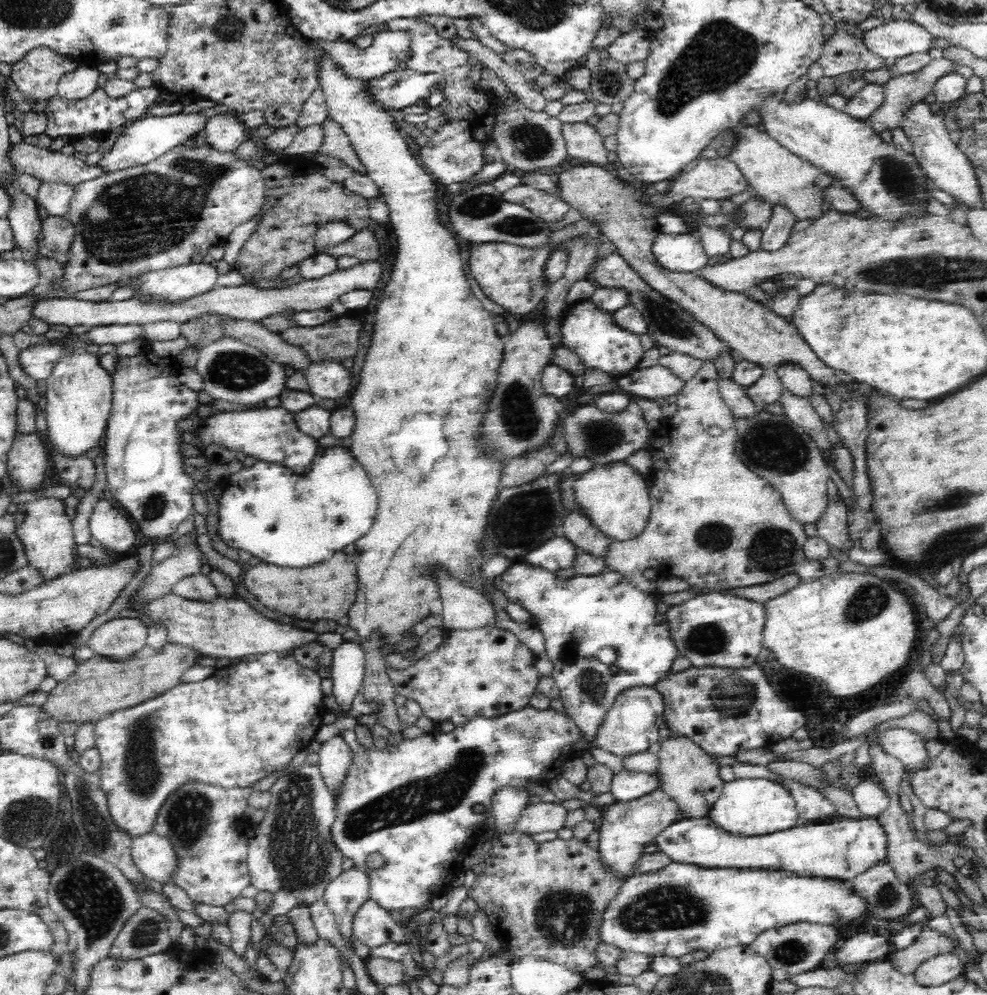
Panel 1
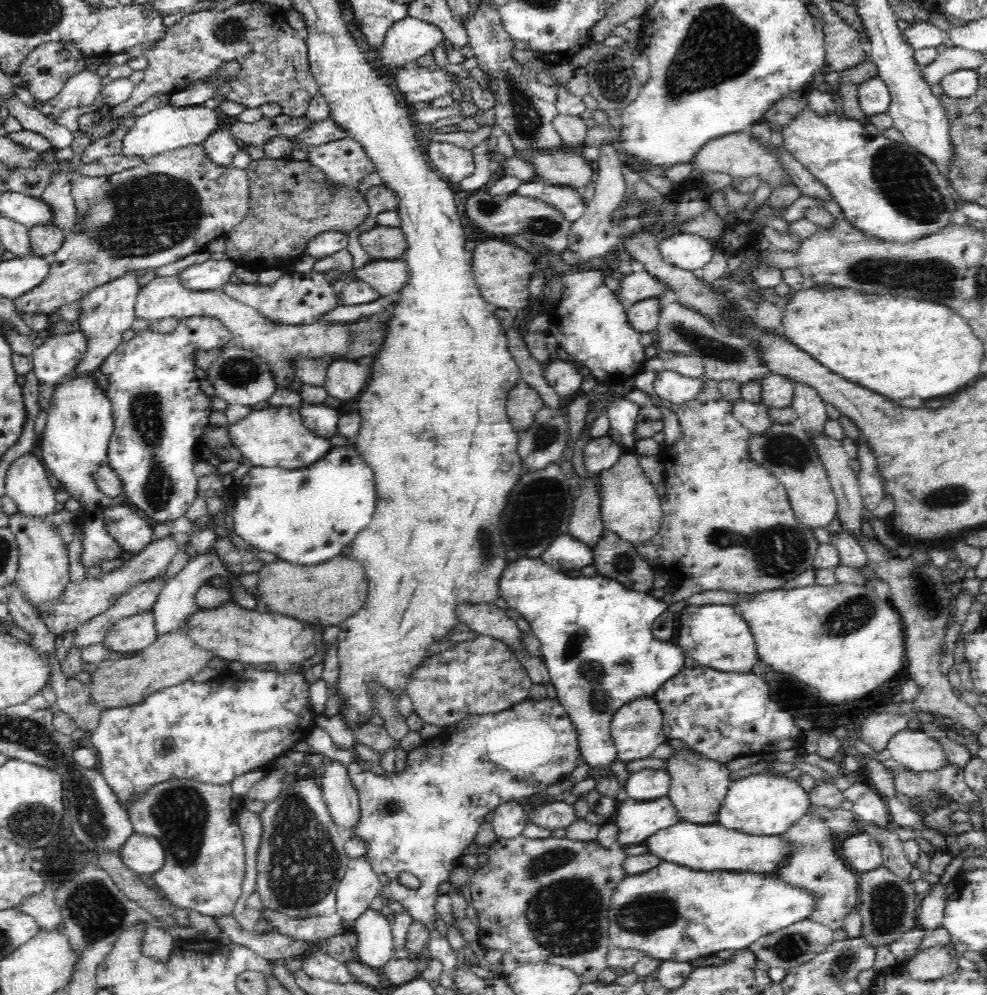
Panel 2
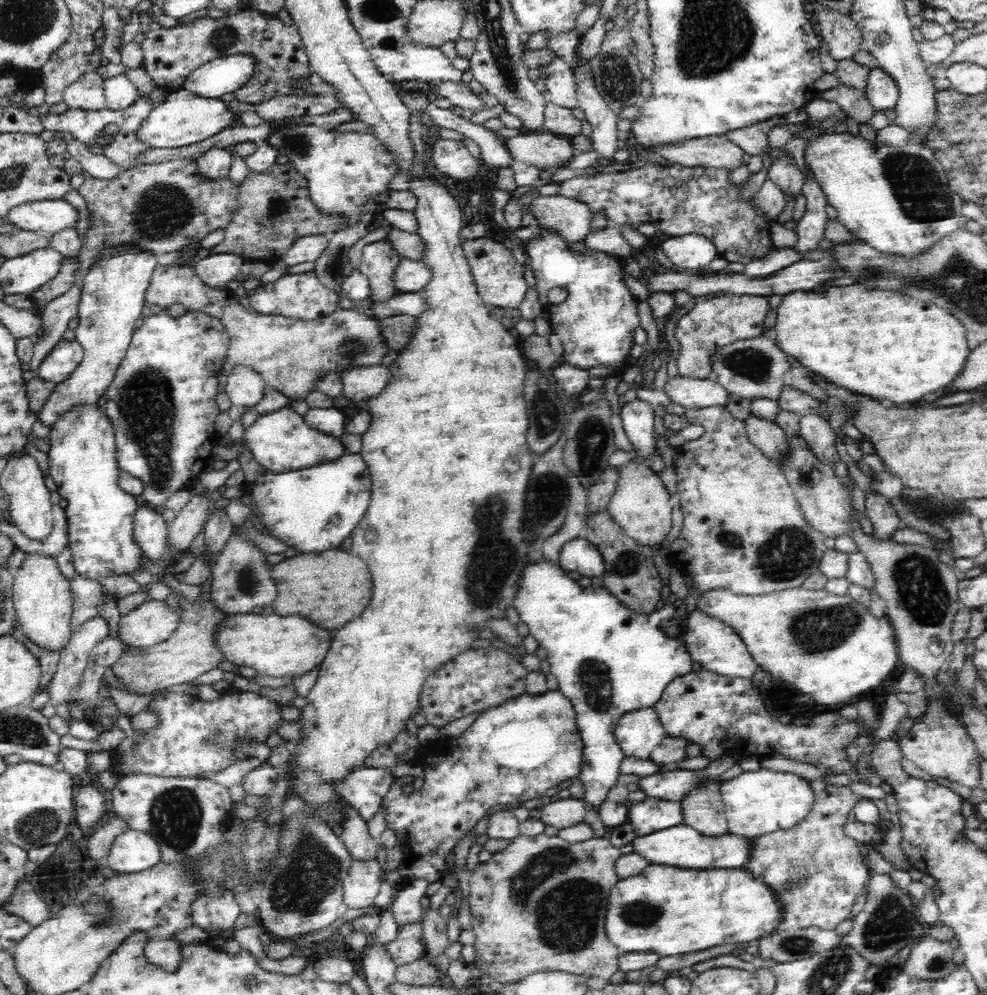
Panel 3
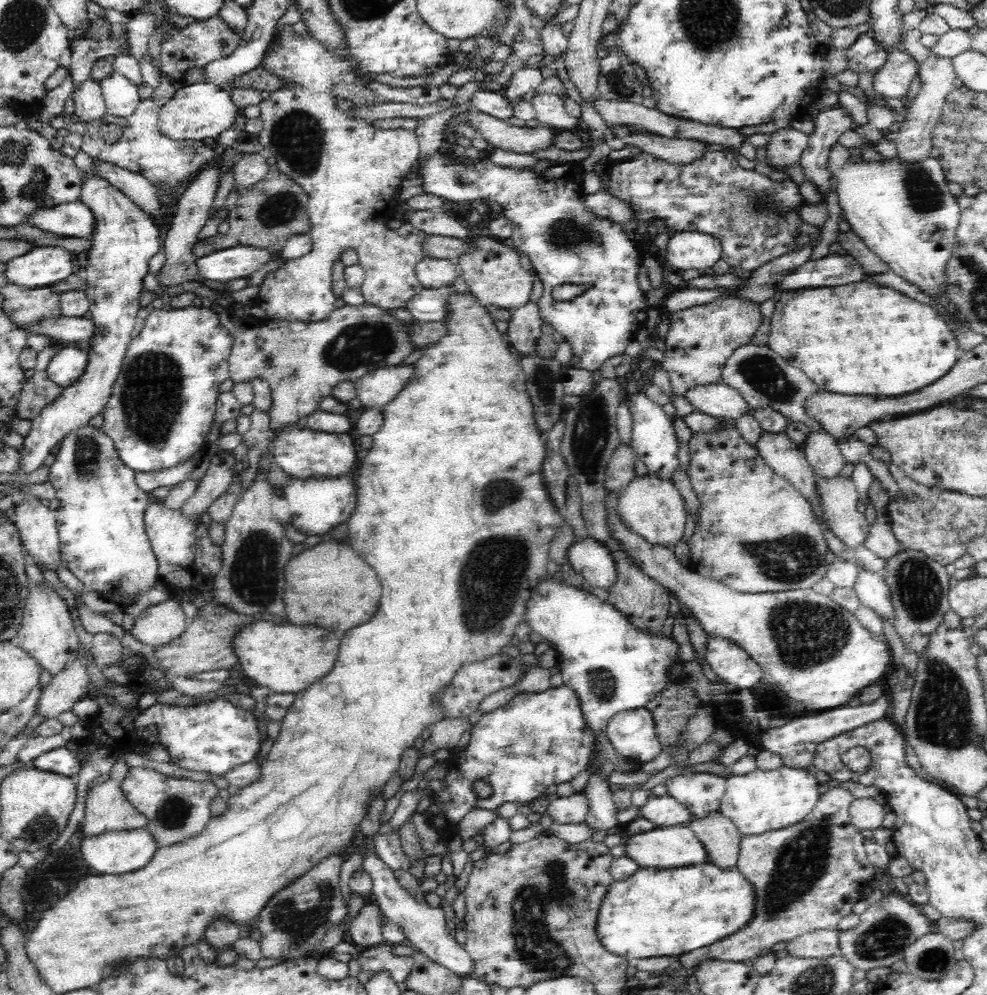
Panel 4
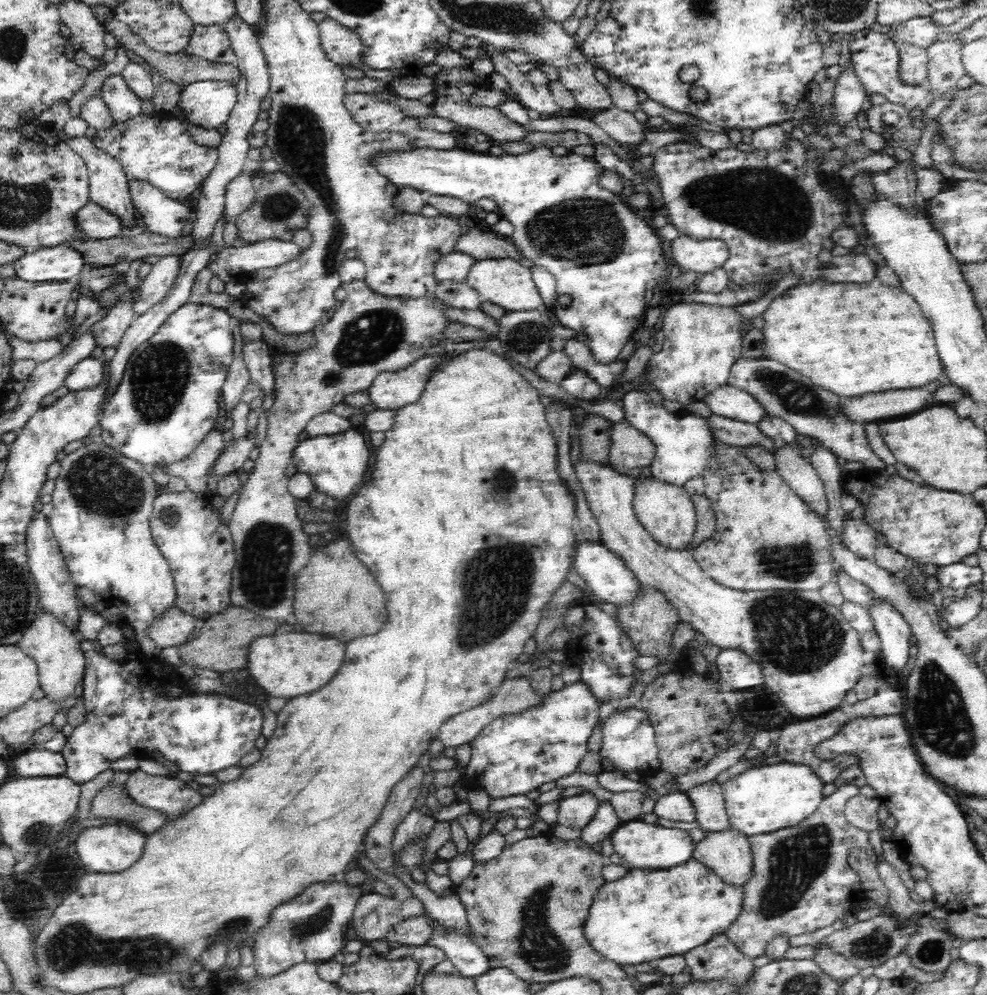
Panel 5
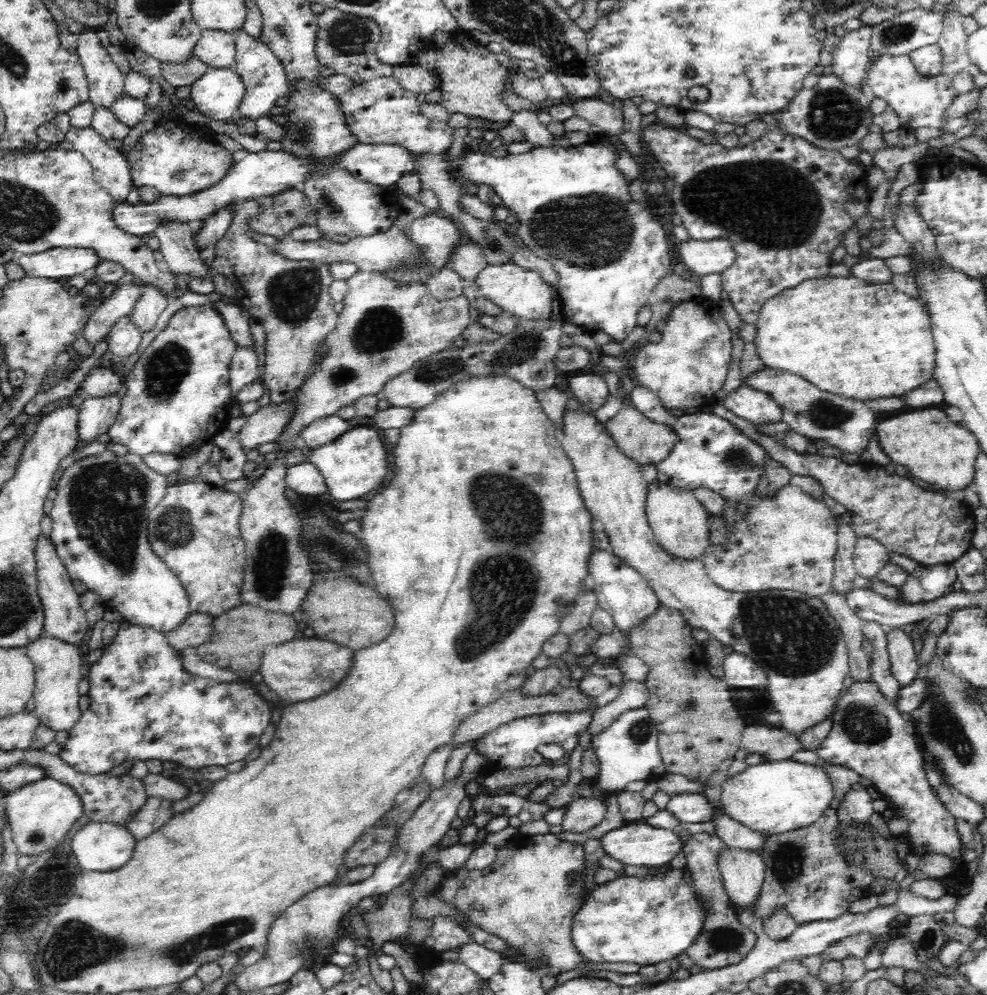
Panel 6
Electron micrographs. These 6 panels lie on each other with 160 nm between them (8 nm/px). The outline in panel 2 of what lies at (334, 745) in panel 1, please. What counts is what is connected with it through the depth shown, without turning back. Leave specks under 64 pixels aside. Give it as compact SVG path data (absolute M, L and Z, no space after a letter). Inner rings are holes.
M325 758L323 766L320 768L320 772L322 772L320 784L322 784L324 801L327 803L334 822L338 826L348 829L351 832L352 838L352 828L360 820L360 806L358 806L356 789L353 788L352 781L350 780L348 766L344 762L338 762L338 759Z

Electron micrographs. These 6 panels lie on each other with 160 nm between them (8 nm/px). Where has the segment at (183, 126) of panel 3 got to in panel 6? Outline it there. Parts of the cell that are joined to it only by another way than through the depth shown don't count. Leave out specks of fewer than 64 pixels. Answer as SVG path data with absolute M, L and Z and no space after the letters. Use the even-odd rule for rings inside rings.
M210 67L208 74L190 86L195 110L212 120L234 121L245 93L240 77L231 67Z

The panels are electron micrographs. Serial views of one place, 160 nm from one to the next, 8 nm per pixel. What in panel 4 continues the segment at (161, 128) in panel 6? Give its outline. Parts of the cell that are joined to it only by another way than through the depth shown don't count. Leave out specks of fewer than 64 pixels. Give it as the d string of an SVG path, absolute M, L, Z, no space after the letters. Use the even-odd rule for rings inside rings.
M150 98L142 99L136 110L126 117L116 117L106 113L101 121L92 120L86 122L86 132L81 142L81 150L86 155L94 159L100 159L112 163L113 165L125 168L126 170L140 173L152 184L156 181L164 186L176 186L177 183L188 183L195 175L195 172L207 162L217 158L220 149L210 148L201 145L200 141L180 141L174 142L164 138L157 129L158 111L160 105ZM112 123L122 129L122 135L118 141L108 143L100 139L99 127Z

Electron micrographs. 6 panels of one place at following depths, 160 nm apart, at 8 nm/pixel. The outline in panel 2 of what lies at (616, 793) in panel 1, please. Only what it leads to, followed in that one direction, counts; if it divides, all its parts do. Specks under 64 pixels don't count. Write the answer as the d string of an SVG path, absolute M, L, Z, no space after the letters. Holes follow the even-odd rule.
M645 768L629 772L621 788L629 799L652 800L668 796L669 776L662 769Z

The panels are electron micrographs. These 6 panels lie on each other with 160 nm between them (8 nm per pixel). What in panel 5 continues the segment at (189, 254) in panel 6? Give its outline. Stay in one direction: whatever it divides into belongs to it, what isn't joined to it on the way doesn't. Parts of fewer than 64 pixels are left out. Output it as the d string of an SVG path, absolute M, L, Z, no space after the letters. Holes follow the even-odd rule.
M128 179L127 183L131 200L142 214L148 231L168 237L185 235L183 226L191 215L187 202L168 198L150 181Z

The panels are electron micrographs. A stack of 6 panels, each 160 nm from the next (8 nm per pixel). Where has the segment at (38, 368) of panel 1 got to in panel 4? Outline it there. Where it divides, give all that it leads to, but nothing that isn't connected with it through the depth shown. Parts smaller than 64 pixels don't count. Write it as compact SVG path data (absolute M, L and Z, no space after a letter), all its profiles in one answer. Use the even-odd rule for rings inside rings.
M73 343L56 352L45 369L52 382L62 386L72 386L80 378L88 364L88 354Z

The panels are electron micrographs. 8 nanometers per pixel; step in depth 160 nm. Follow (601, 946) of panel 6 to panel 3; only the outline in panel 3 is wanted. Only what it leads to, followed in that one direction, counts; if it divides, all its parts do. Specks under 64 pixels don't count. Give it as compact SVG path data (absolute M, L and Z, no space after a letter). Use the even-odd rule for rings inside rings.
M651 865L641 874L620 880L612 887L606 931L620 954L654 952L660 957L680 956L723 945L747 945L776 933L786 918L787 910L766 882L745 869L693 870L676 866Z

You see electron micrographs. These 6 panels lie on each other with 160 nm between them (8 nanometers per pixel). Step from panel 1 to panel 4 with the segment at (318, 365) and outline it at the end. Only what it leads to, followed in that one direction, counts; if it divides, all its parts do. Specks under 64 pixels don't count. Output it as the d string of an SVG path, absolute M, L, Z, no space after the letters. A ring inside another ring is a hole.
M404 364L365 372L362 378L353 382L356 397L364 408L381 407L406 386L412 373L410 365Z

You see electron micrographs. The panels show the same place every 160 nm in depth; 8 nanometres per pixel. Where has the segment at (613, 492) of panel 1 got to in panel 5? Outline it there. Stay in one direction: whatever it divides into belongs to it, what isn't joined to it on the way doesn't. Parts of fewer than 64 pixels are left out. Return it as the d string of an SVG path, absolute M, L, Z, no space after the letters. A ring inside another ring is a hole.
M639 475L635 481L632 508L638 522L652 538L668 549L690 549L696 531L696 513L690 495L682 486L663 483L654 477Z

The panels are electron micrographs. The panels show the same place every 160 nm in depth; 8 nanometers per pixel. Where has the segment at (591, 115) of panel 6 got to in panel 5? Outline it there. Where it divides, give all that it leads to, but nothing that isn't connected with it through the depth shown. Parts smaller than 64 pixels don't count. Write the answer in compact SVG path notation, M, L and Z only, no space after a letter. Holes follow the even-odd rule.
M616 106L606 112L594 114L590 120L620 144L630 144L635 148L646 140L646 132L640 126L640 122L637 122L634 114L620 110Z

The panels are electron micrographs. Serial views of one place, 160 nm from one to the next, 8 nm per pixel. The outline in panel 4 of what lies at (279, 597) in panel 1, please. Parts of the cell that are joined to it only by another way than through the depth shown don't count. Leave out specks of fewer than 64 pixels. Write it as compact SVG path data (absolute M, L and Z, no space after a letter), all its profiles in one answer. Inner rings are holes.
M324 542L312 550L304 550L285 564L286 618L296 624L316 624L328 630L346 632L360 622L366 622L380 600L380 582L376 572L348 546Z

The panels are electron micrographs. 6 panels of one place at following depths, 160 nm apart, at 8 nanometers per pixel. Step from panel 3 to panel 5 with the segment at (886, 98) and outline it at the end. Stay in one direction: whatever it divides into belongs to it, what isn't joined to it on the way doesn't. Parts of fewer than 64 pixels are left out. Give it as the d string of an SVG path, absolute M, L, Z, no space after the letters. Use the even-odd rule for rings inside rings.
M912 43L896 44L899 50L897 75L902 84L919 86L927 80L928 57L926 49Z

